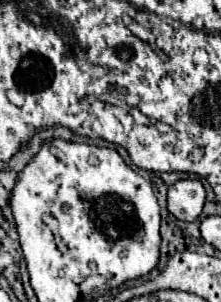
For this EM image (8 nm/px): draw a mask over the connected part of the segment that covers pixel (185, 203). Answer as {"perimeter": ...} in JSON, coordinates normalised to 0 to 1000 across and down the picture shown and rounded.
{"perimeter":[[[814,593],[760,619],[760,699],[814,732],[878,732],[914,705],[923,659],[905,593]]]}

